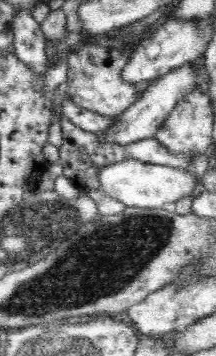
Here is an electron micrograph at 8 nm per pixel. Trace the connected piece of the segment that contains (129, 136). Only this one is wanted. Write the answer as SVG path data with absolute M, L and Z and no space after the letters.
M187 64L183 68L169 72L165 77L157 80L135 101L123 114L120 114L105 132L95 132L99 141L107 141L110 146L129 146L132 142L151 138L161 128L169 112L175 108L176 102L185 97L191 90L198 86L197 76L193 72L193 65Z

